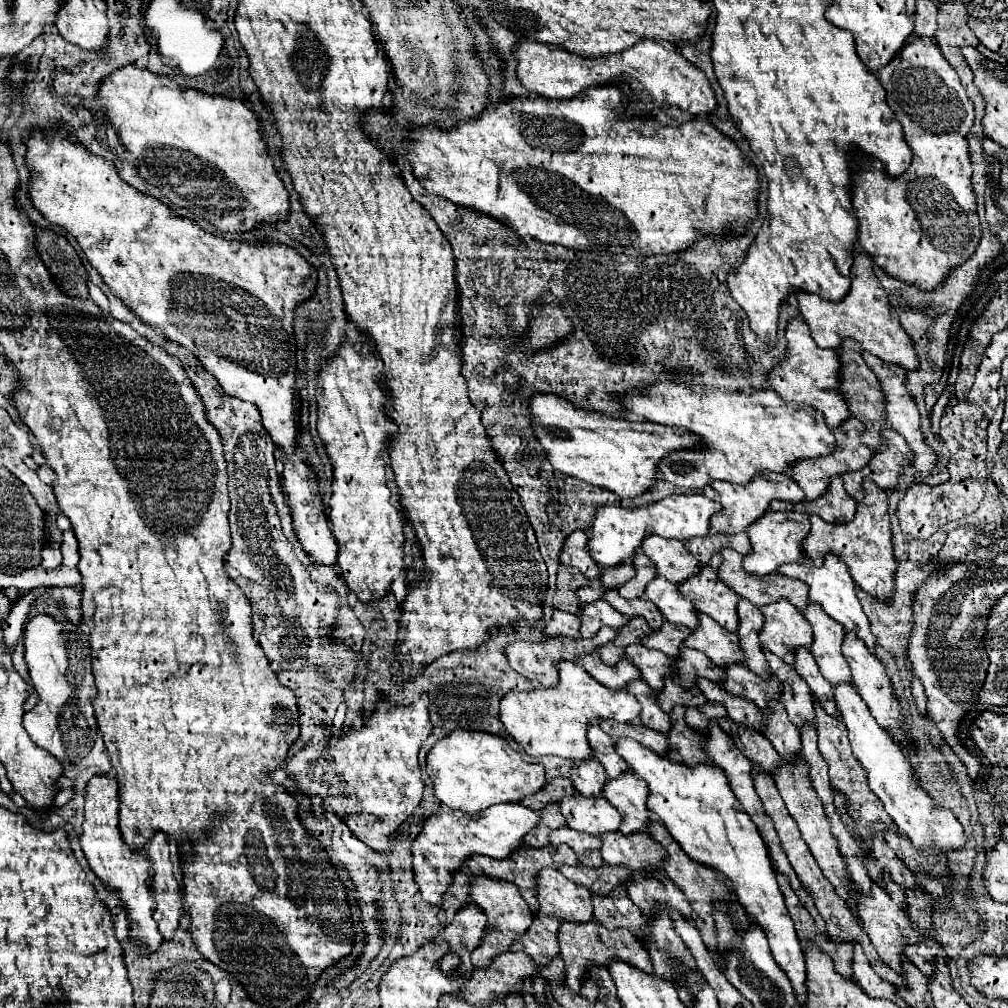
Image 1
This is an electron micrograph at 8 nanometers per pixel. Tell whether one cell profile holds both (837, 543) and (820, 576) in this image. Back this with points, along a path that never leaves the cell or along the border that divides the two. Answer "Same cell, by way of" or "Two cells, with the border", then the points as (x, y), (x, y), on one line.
Two cells, with the border (804, 561), (820, 567), (823, 559), (828, 554), (836, 555), (847, 565), (856, 586)

